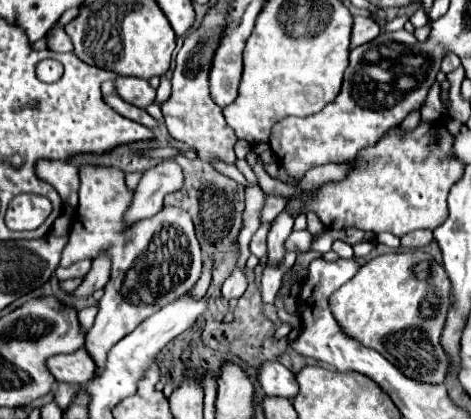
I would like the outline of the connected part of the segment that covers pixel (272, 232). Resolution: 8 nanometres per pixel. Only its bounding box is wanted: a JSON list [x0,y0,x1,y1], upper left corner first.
[267,210,293,262]

